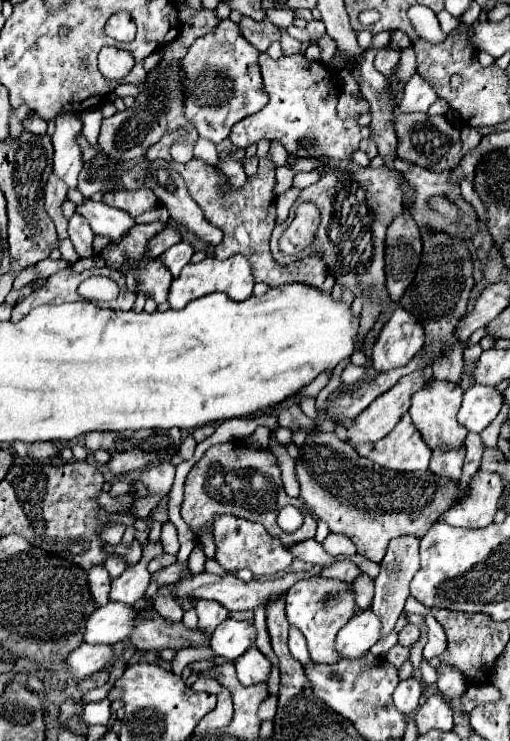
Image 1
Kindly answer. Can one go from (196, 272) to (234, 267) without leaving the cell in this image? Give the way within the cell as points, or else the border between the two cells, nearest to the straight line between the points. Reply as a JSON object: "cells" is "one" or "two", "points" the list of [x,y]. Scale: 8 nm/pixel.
{"cells":"one","points":[[234,274]]}

